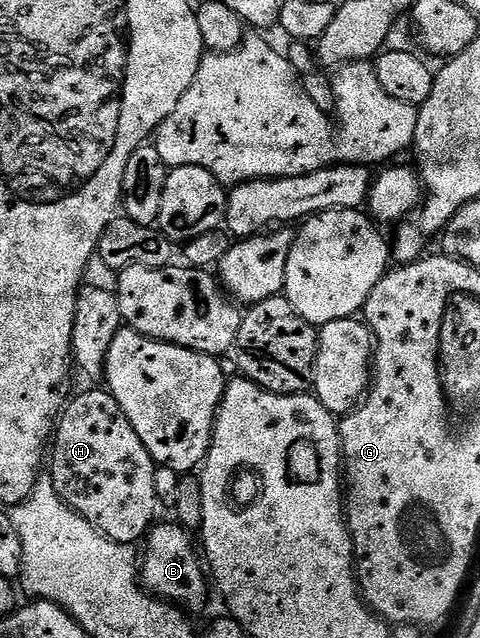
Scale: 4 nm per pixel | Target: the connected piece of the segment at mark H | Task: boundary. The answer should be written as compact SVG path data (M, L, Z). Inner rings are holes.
M105 389L86 391L63 406L56 430L52 436L52 454L48 459L48 478L54 483L56 493L80 517L87 519L102 535L117 543L138 542L155 526L154 514L160 511L156 495L156 464L148 453L144 441L136 437L132 421L124 417L117 401Z

